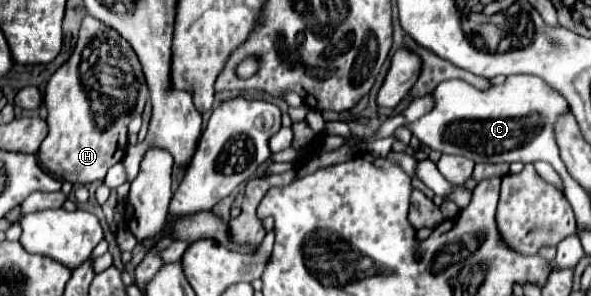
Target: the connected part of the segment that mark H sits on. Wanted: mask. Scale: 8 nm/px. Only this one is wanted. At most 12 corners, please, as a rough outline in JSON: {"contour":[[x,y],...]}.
{"contour":[[84,17],[44,91],[38,161],[86,185],[124,159],[148,87],[130,45]]}

